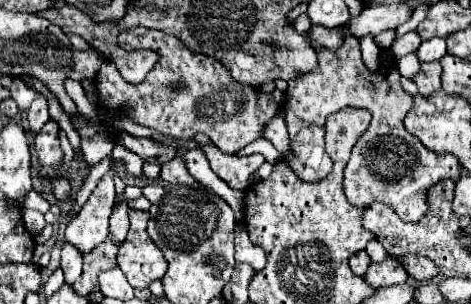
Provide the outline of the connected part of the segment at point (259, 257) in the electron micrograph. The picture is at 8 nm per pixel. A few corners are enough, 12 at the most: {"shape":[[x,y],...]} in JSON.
{"shape":[[235,226],[235,260],[255,272],[265,268],[265,250]]}

